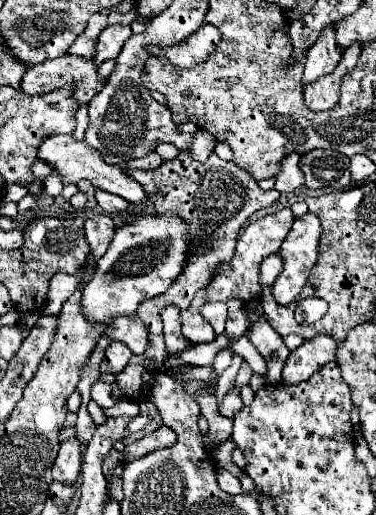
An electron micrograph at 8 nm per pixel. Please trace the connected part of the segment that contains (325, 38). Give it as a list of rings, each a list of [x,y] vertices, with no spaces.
[[[329,26],[321,32],[315,46],[307,52],[307,60],[303,66],[303,88],[335,70],[339,60],[341,52],[335,44],[335,26]]]

